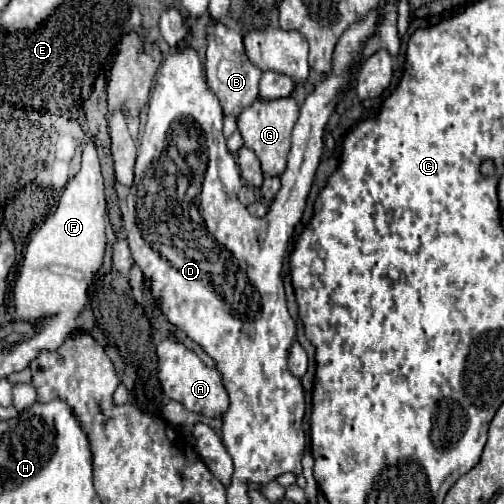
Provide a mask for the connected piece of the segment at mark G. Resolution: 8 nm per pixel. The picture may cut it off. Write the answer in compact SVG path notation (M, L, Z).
M291 96L277 100L257 98L249 108L237 116L237 126L243 136L243 146L253 150L261 162L265 176L279 176L287 166L287 154L291 150L291 130L299 118L299 106Z

